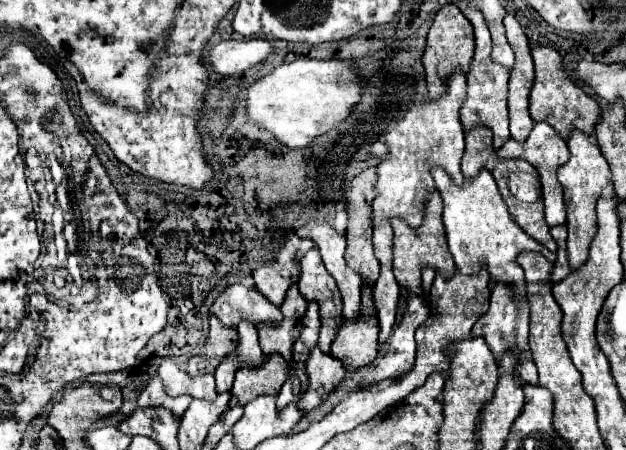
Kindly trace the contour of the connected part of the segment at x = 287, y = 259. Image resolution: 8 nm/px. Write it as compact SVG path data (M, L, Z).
M286 233L282 239L282 247L274 251L274 259L268 263L260 263L252 271L256 289L264 297L268 297L274 305L280 305L290 283L294 279L298 281L300 257L312 247L314 247L312 239L300 239L294 233Z

